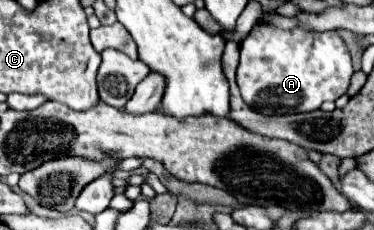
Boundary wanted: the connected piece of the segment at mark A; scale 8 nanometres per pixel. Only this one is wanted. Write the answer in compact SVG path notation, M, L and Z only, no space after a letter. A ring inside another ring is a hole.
M258 22L250 30L250 34L240 42L240 64L236 68L236 82L240 86L240 94L244 102L266 116L284 116L284 114L298 114L298 112L312 112L320 108L326 100L336 100L346 94L350 76L354 74L350 52L346 42L340 38L336 30L316 32L306 30L302 24L296 24L292 30L282 30L268 22Z

